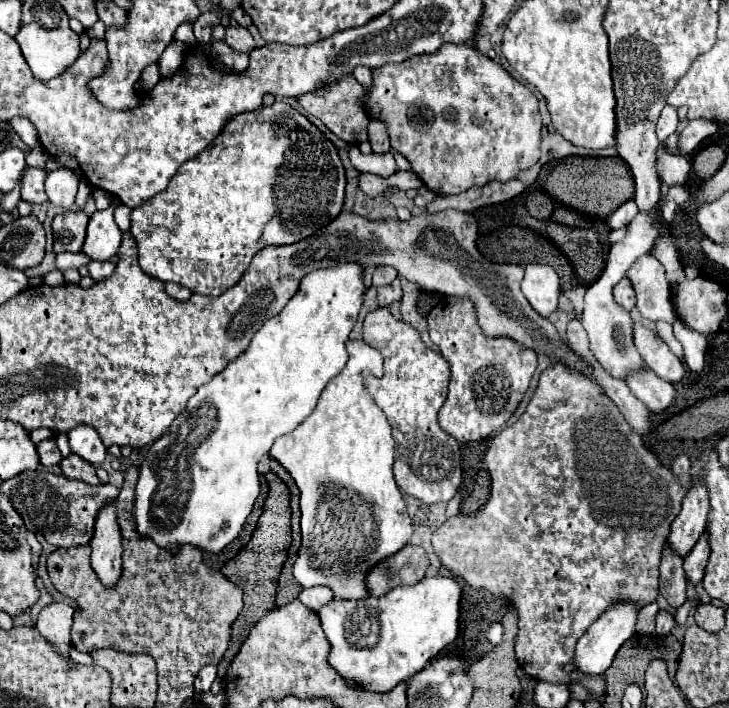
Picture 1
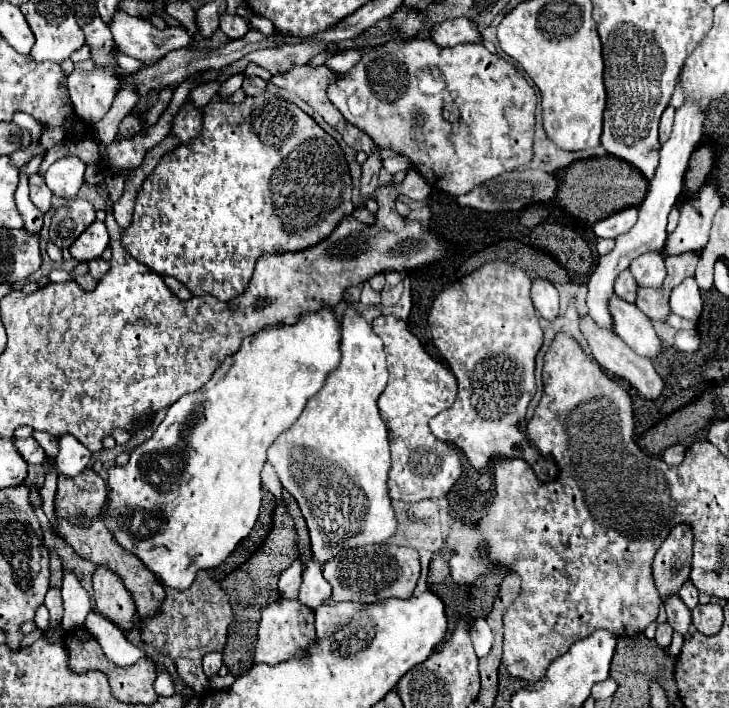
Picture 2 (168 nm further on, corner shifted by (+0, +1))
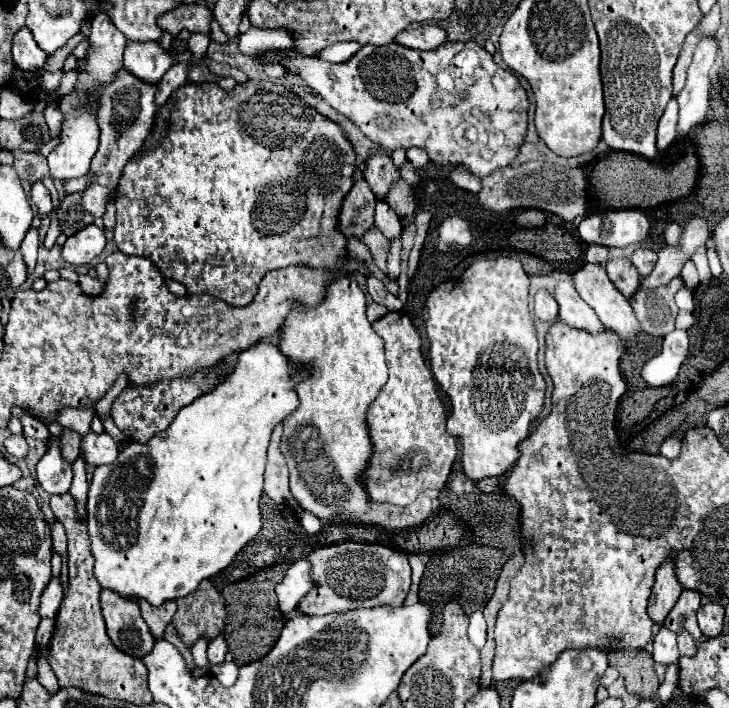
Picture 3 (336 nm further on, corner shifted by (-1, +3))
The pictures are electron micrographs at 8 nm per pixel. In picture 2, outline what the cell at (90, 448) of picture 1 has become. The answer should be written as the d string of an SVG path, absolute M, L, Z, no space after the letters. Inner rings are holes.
M65 434L59 438L59 454L57 454L57 470L63 476L77 476L91 462L91 452L83 446L75 436Z

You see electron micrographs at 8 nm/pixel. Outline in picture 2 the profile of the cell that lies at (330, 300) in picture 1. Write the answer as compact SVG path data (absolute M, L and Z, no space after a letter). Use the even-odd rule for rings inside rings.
M323 306L321 310L313 312L313 310L307 310L303 312L303 316L297 318L295 324L273 324L273 326L267 326L263 332L257 332L253 336L249 336L247 340L243 340L241 348L227 356L227 360L223 360L223 364L219 364L219 368L213 372L211 380L199 388L197 392L191 392L191 394L185 394L183 398L179 398L165 414L163 422L155 428L151 440L145 440L139 448L135 448L131 452L131 458L125 466L113 466L109 468L109 478L107 478L107 486L109 486L109 518L107 518L107 526L113 528L113 534L115 534L115 540L119 540L119 544L123 548L127 548L129 552L133 552L135 556L141 558L141 562L157 576L157 580L165 586L171 586L175 590L185 590L187 586L191 586L191 582L195 580L195 574L199 570L205 570L205 568L215 568L219 566L233 550L235 546L251 532L251 528L255 526L257 522L257 514L259 514L259 508L261 508L261 480L259 480L259 472L265 464L265 452L267 448L275 442L275 438L285 432L287 428L291 428L295 424L295 420L301 416L301 412L305 410L307 402L323 388L325 380L327 380L327 374L333 372L339 362L341 362L341 348L339 348L339 340L341 340L341 324L333 312L333 308L327 308Z

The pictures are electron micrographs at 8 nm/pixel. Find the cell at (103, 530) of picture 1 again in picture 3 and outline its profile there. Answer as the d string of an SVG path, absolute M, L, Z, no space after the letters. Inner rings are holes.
M104 590L100 598L102 598L102 614L112 644L132 658L142 660L146 654L150 654L156 638L152 636L148 624L140 616L138 604L128 604L128 600L120 600L116 592Z

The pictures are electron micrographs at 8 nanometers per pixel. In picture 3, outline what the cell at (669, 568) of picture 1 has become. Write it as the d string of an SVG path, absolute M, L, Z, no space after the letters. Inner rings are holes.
M678 632L678 648L680 648L682 656L696 654L696 642L692 640L692 636L688 636L688 632Z

